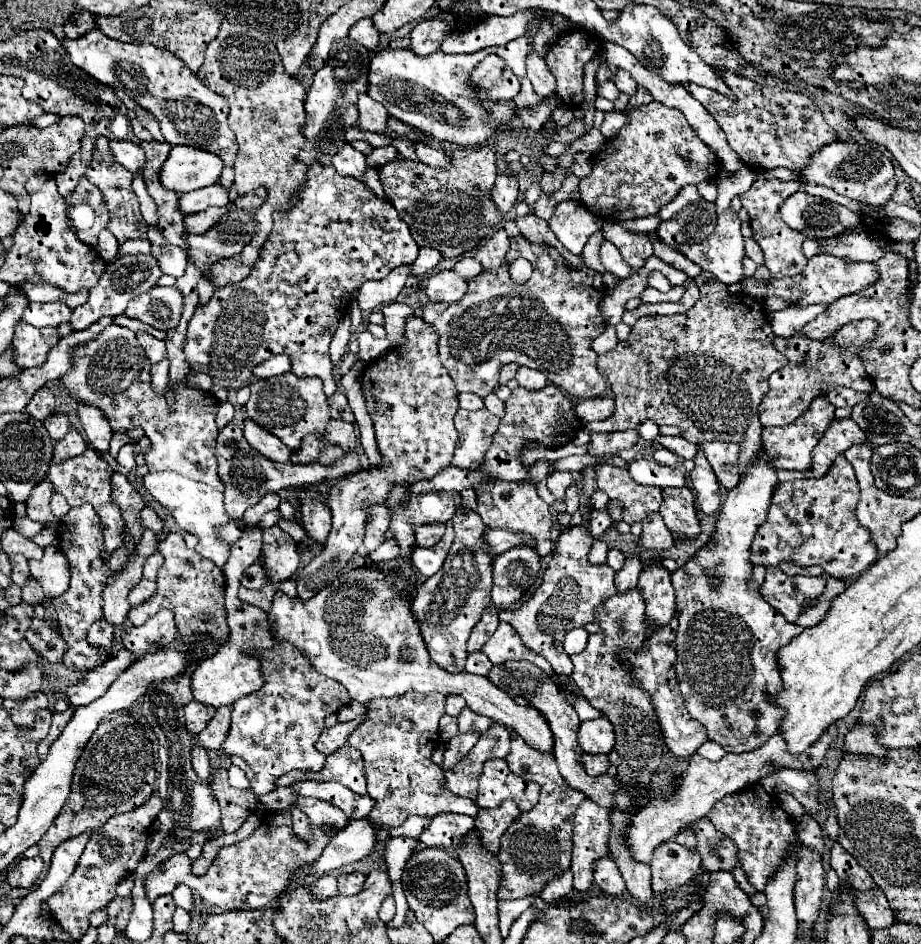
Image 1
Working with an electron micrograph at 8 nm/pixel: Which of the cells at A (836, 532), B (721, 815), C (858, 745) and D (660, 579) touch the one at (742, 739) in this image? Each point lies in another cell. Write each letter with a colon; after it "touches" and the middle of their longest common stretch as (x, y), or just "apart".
A: touches (761, 523)
B: apart
C: apart
D: touches (674, 593)

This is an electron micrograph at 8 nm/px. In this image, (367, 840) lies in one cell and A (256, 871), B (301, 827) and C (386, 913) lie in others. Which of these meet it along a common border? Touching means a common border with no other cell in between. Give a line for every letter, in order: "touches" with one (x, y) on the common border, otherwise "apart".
A: touches (323, 849)
B: apart
C: apart

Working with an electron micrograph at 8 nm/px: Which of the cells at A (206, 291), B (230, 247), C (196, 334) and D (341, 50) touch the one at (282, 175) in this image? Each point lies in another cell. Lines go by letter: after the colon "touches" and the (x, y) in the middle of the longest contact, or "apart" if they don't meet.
A: touches (209, 281)
B: touches (242, 248)
C: touches (269, 235)
D: touches (299, 147)

